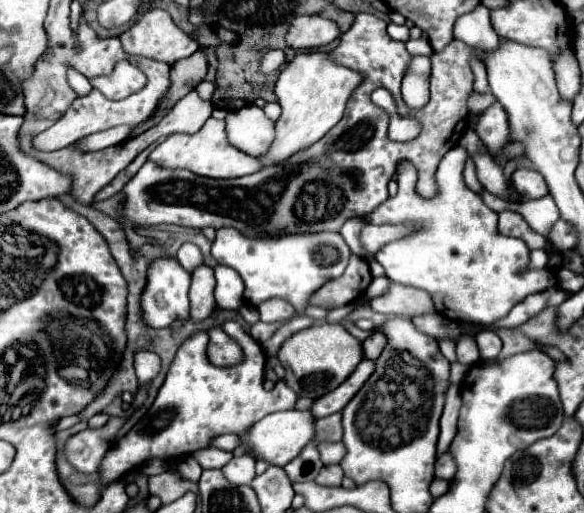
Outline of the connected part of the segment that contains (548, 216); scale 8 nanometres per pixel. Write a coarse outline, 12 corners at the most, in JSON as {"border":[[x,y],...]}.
{"border":[[483,189],[479,195],[497,213],[519,213],[537,233],[560,218],[549,195],[539,201],[503,201]]}

